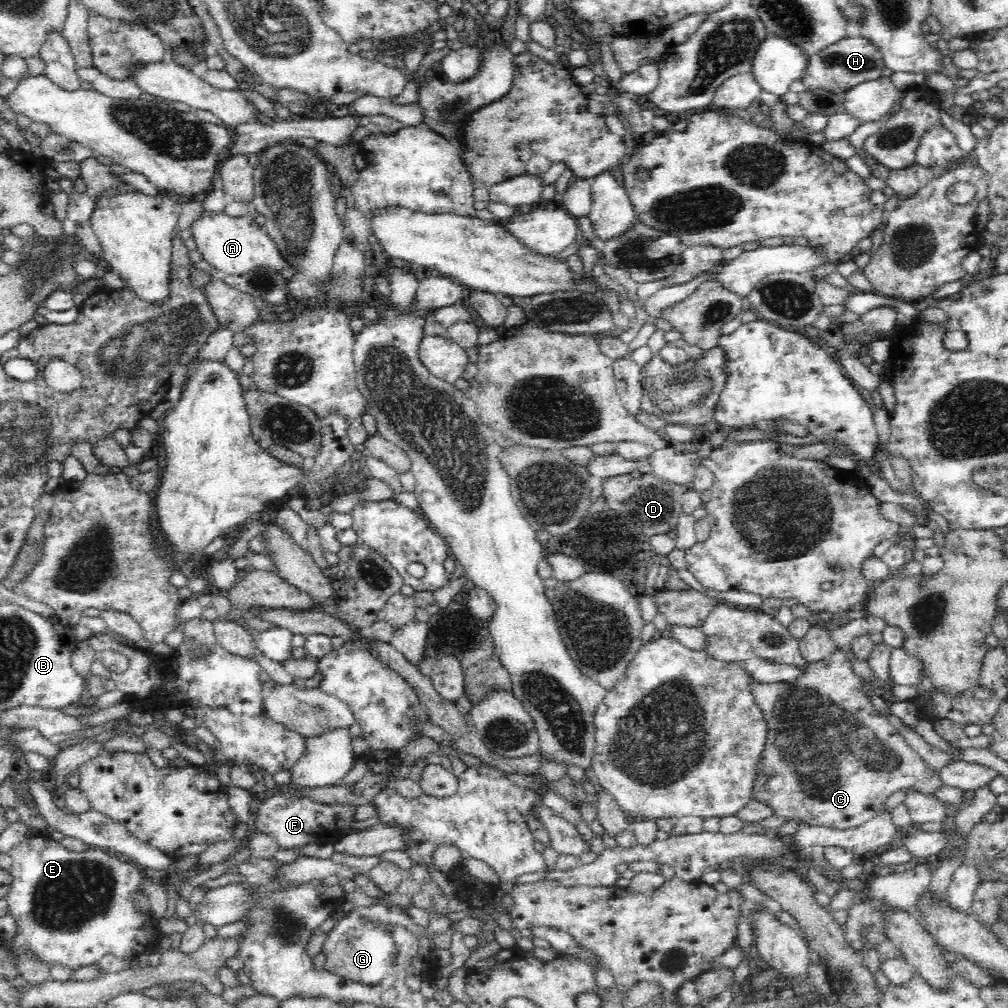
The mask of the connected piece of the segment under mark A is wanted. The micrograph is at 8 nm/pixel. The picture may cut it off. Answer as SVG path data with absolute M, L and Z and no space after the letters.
M202 210L200 218L194 220L189 228L189 235L194 238L203 260L223 273L246 276L256 268L266 268L289 280L296 272L296 267L288 262L278 249L276 241L270 237L270 231L264 225L253 225L246 216L232 217L224 213L210 214Z

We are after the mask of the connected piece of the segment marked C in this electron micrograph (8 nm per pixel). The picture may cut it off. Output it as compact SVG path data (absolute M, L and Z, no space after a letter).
M838 649L832 655L828 655L825 659L818 662L807 661L805 671L793 681L758 682L750 676L749 683L755 703L762 709L766 719L769 734L769 744L766 744L765 753L762 754L762 760L757 766L758 776L756 784L754 784L753 800L764 802L774 807L774 814L780 817L790 817L790 820L795 820L796 822L798 817L804 817L804 824L829 826L844 830L848 827L860 826L871 818L878 816L881 812L883 800L900 790L914 791L936 798L938 790L944 786L944 781L942 781L939 775L940 771L934 770L932 766L929 766L922 759L922 756L918 755L906 743L904 737L898 732L898 729L890 725L888 718L884 717L874 708L870 696L868 696L868 693L863 688L861 678L853 671L848 659Z

